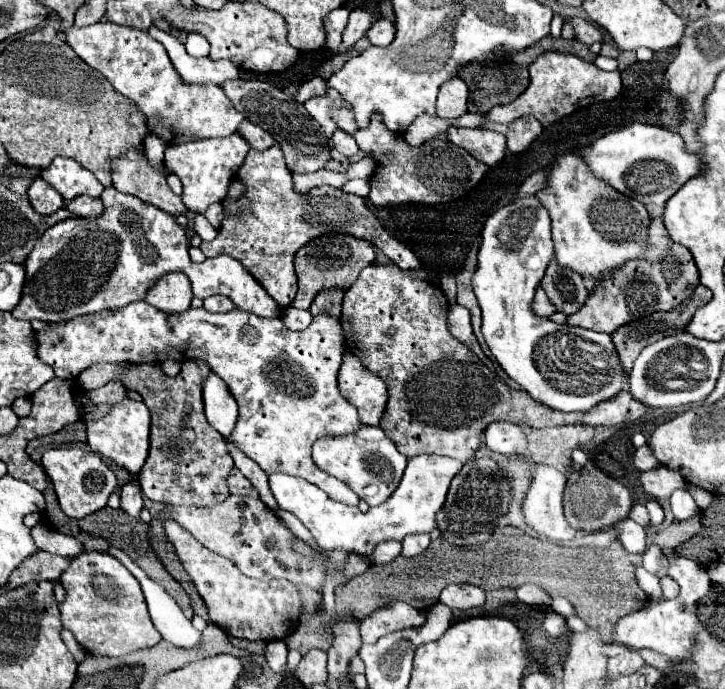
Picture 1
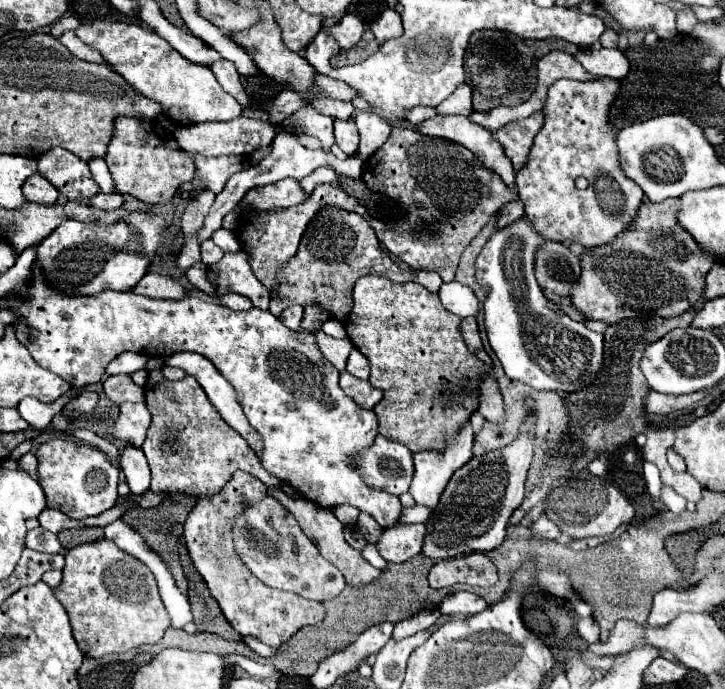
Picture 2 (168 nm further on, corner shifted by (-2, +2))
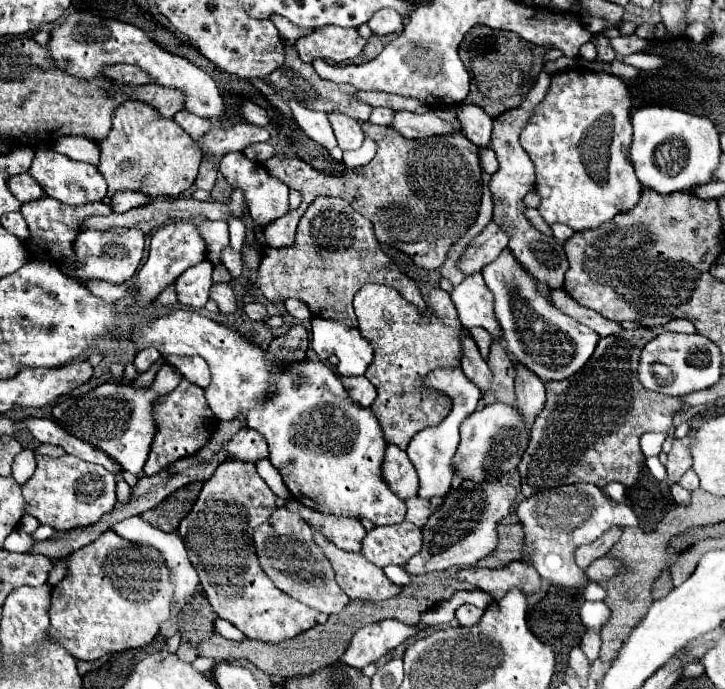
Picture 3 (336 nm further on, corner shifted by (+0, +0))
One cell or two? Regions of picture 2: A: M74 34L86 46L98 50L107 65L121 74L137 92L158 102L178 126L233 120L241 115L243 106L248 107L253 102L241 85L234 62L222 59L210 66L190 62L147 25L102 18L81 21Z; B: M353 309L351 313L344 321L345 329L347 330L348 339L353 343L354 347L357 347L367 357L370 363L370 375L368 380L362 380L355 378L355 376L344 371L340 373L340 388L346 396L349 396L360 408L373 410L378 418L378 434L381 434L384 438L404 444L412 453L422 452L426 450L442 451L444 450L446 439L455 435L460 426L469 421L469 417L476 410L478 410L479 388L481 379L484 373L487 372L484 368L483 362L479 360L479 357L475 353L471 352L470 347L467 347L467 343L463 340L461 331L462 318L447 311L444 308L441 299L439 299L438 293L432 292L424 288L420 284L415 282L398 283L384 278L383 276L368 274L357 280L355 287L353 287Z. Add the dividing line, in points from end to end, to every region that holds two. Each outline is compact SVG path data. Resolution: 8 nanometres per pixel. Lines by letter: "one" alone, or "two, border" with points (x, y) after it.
A: two, border (209, 66), (208, 68), (216, 81), (242, 106)
B: two, border (368, 380), (382, 392), (382, 397), (371, 408)

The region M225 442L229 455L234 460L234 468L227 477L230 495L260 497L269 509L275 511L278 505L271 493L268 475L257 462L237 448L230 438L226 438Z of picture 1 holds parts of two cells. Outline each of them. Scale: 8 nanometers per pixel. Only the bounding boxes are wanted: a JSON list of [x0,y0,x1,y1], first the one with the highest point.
[[225,438,278,511],[227,467,259,497]]

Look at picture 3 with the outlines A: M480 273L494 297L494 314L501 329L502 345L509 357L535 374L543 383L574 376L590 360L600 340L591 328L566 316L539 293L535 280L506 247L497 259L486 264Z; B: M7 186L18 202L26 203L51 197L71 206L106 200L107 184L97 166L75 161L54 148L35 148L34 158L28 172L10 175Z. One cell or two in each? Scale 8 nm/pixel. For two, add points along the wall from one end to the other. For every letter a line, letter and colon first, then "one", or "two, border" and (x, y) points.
A: one
B: two, border (28, 172), (39, 184), (46, 196)

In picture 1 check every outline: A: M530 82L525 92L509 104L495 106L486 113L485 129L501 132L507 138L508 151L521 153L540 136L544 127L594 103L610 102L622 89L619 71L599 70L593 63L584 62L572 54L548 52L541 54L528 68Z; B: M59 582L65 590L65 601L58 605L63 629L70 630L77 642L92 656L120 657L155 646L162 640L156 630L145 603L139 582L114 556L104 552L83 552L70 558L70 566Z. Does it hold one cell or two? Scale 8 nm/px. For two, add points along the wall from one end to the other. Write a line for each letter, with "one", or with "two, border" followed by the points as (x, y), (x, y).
A: two, border (485, 122), (508, 122), (521, 115), (528, 114), (532, 115), (543, 127)
B: one

